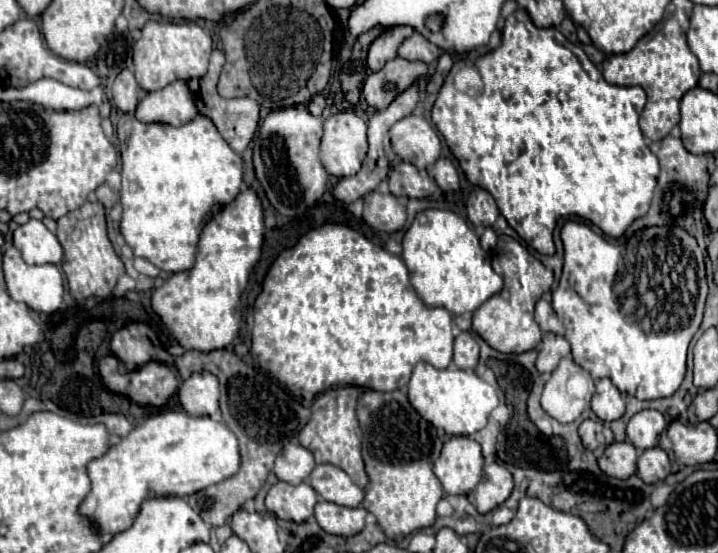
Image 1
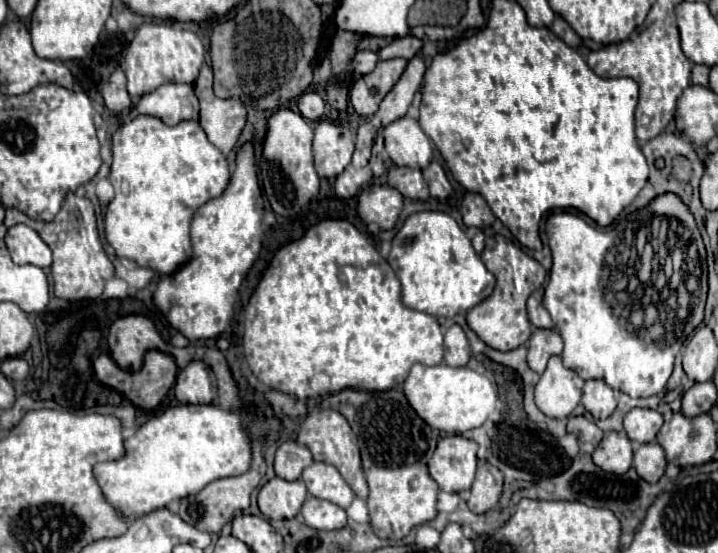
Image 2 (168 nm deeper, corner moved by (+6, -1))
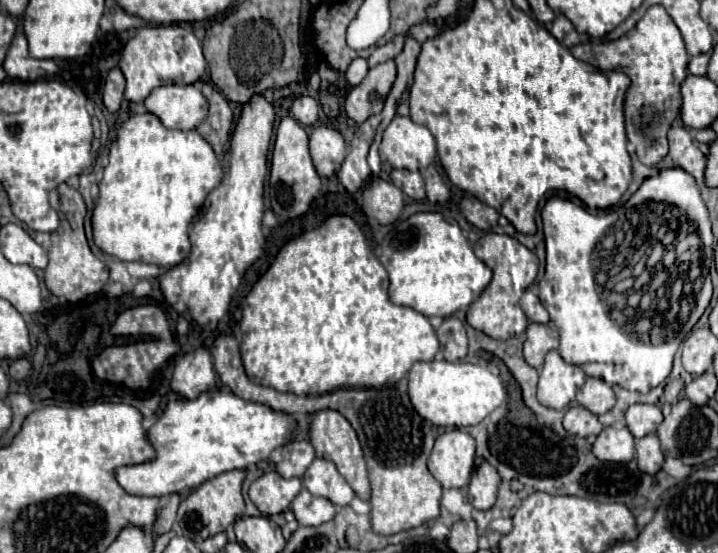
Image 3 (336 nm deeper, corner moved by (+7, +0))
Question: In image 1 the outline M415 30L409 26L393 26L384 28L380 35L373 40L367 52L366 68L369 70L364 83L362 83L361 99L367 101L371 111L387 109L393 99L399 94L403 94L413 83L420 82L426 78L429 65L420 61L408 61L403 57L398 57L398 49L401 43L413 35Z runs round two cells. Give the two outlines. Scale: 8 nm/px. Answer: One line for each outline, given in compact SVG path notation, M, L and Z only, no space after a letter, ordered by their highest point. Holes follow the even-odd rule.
M409 26L384 28L369 46L366 59L366 68L368 68L369 72L379 71L391 59L395 59L398 56L401 43L413 33L415 33L415 30Z
M397 56L379 71L369 72L362 83L361 99L373 107L371 111L387 109L397 95L426 78L428 68L428 64Z

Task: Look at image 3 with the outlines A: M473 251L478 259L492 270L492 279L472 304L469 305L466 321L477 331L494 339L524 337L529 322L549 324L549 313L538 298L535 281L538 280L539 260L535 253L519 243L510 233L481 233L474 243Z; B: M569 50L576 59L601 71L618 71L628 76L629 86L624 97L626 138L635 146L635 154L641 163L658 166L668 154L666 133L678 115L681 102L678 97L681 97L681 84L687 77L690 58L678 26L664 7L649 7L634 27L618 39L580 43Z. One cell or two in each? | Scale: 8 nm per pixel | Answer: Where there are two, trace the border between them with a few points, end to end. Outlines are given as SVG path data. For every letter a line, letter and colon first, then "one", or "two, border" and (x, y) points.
A: two, border (533, 287), (529, 287), (521, 295), (519, 301), (520, 308), (529, 321)
B: one

